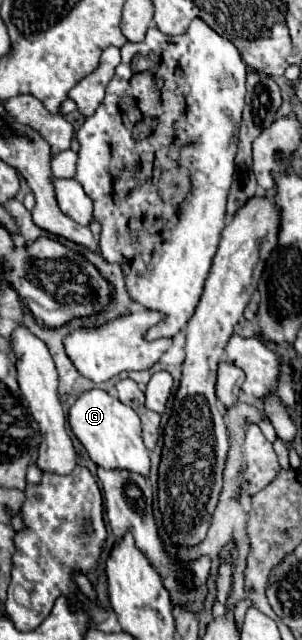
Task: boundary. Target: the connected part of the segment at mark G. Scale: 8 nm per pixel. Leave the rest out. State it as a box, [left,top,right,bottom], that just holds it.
[68,388,150,476]

